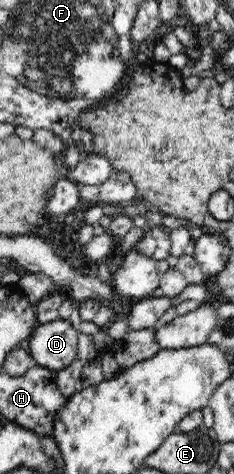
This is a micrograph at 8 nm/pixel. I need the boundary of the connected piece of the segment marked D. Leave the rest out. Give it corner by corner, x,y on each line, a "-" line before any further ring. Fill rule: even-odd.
69,320
38,324
26,347
37,365
59,371
77,357
78,332

